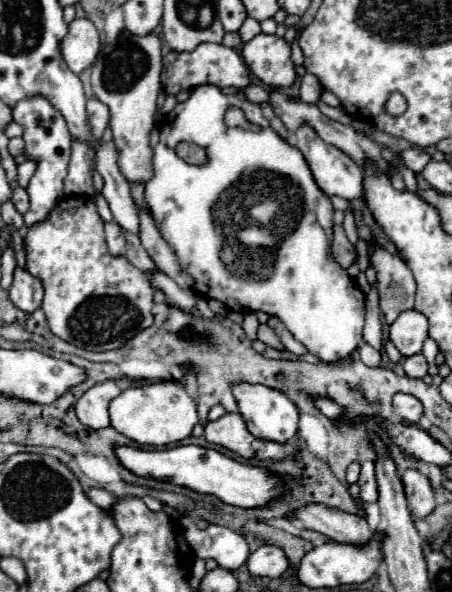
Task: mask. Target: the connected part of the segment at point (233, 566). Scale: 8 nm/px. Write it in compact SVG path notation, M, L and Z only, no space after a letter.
M183 516L179 526L197 558L213 558L221 568L227 570L237 570L241 564L245 564L249 546L245 538L235 530L217 524L209 524L205 530L199 530L191 516Z

